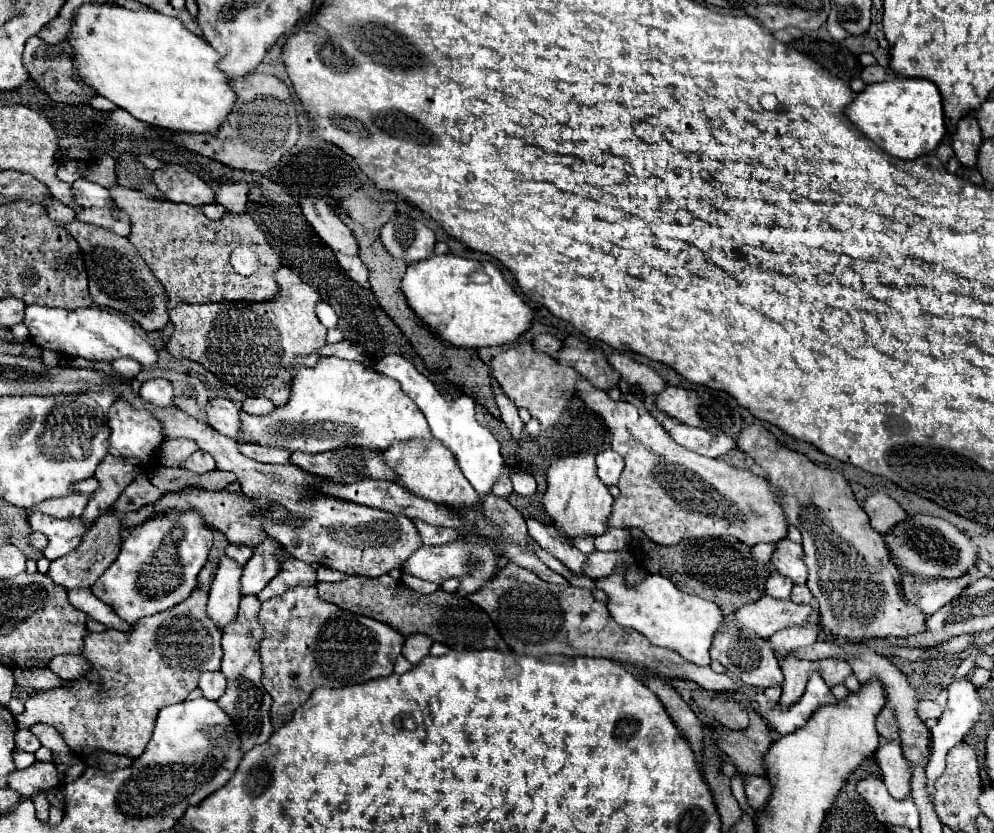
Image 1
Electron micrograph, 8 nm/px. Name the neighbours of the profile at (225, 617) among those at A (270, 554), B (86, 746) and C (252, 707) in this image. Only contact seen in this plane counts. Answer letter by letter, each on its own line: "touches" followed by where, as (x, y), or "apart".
A: touches (239, 581)
B: touches (206, 615)
C: touches (236, 614)

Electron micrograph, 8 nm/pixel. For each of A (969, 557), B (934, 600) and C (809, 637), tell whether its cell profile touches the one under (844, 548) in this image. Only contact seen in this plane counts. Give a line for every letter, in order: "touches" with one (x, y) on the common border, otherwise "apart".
A: touches (889, 556)
B: touches (908, 601)
C: touches (819, 615)

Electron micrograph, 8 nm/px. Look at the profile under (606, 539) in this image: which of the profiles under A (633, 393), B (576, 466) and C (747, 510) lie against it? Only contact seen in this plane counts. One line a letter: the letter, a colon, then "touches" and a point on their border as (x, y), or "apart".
A: apart
B: touches (602, 533)
C: touches (618, 527)

